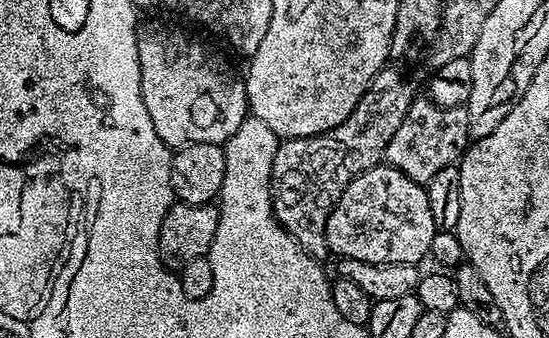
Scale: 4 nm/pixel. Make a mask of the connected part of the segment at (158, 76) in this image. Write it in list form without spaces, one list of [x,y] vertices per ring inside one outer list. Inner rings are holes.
[[[158,28],[155,32],[142,32],[138,38],[138,61],[140,62],[140,86],[144,106],[148,106],[150,127],[160,134],[168,146],[183,144],[221,144],[240,130],[240,122],[248,115],[246,102],[246,81],[230,69],[230,64],[222,56],[209,52],[198,40],[185,36],[182,32],[165,32]]]

